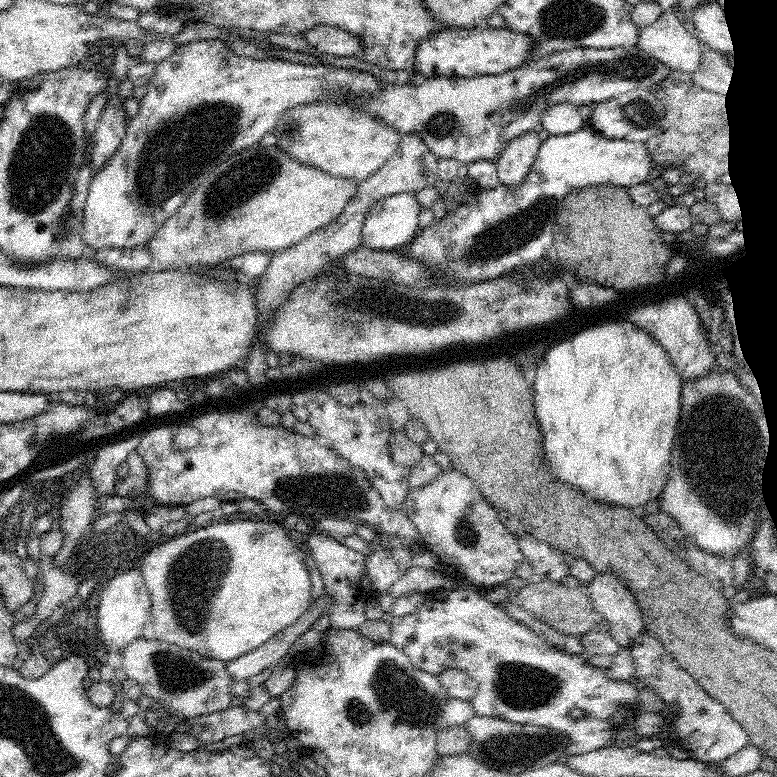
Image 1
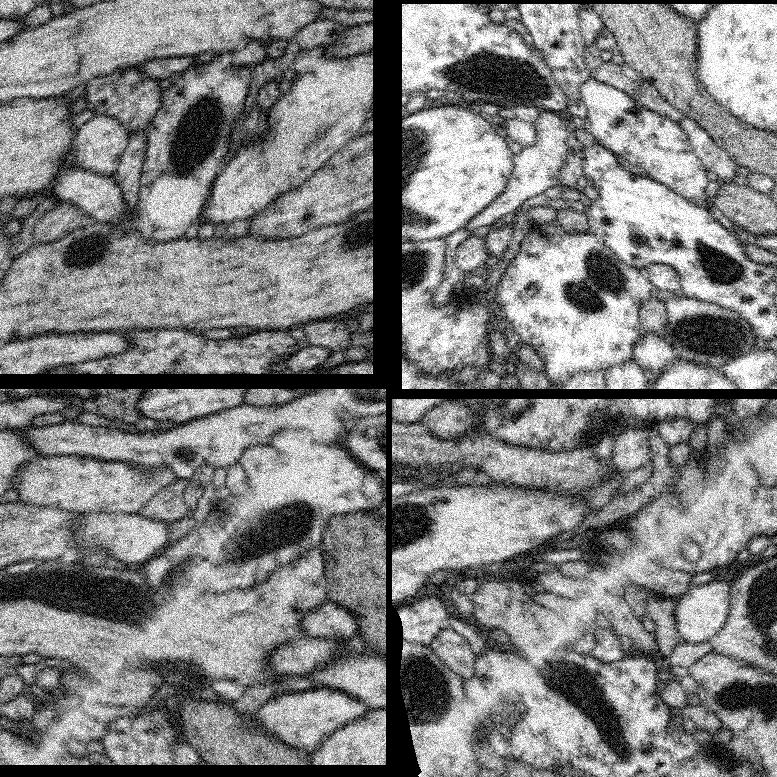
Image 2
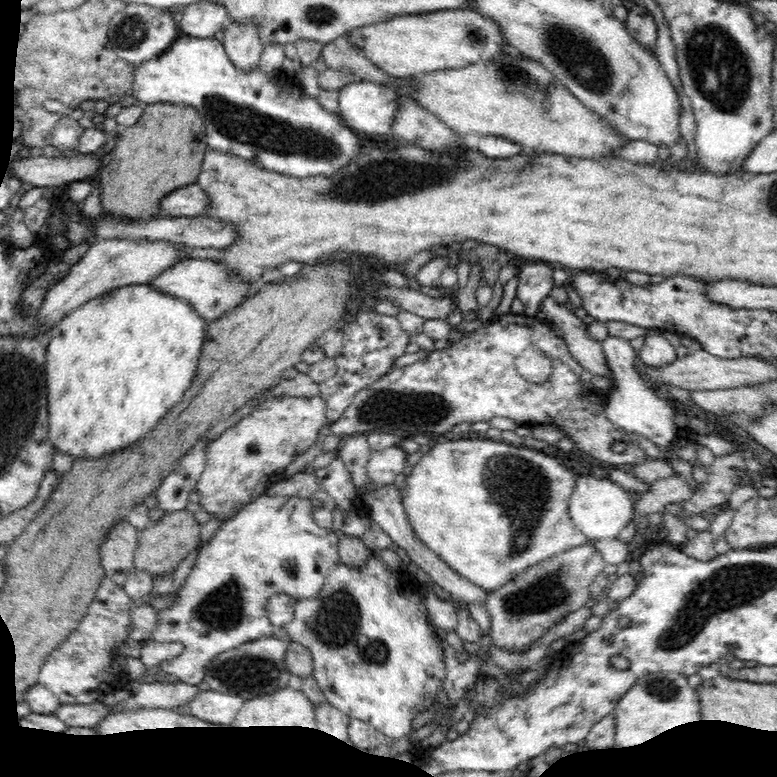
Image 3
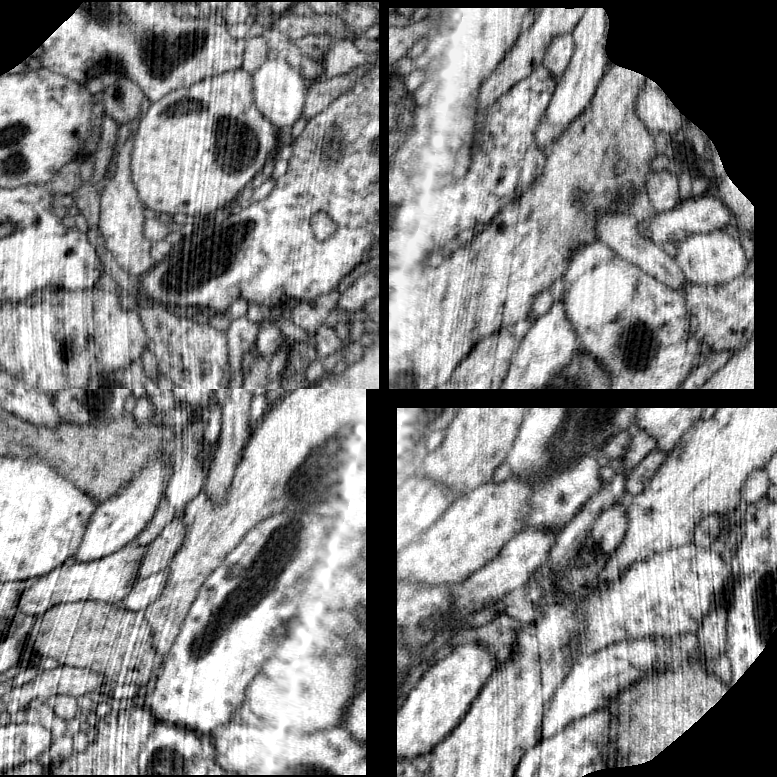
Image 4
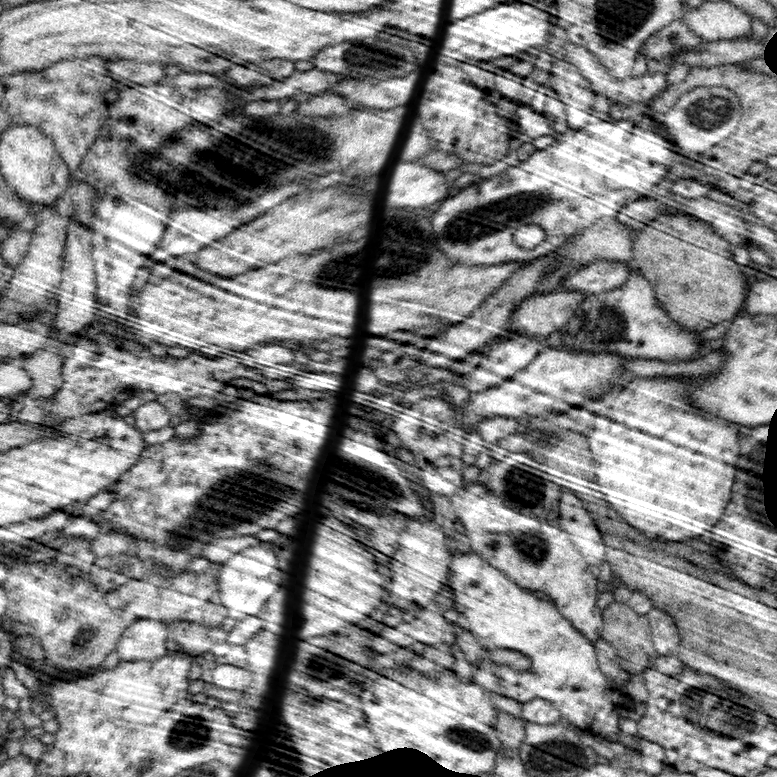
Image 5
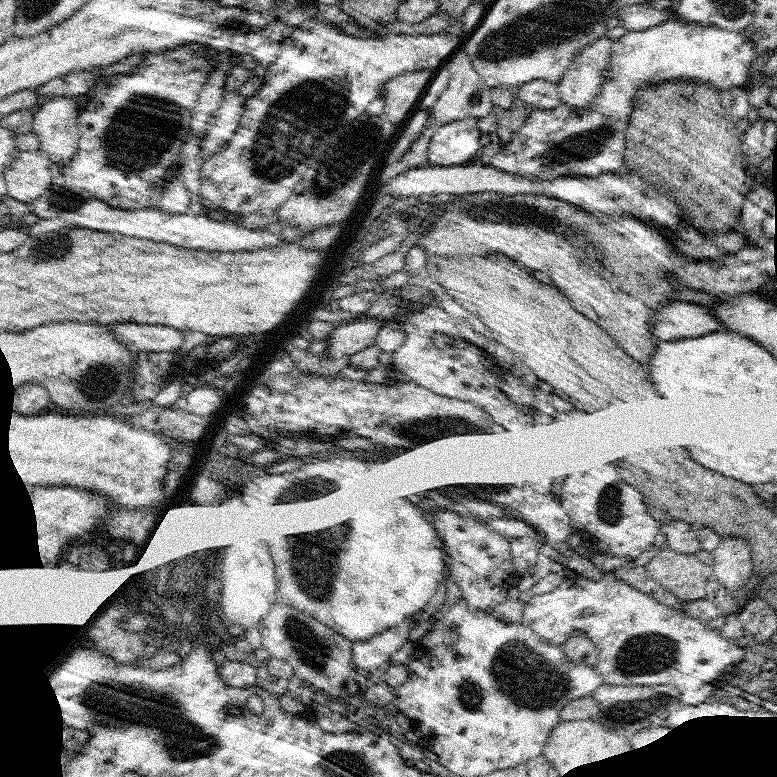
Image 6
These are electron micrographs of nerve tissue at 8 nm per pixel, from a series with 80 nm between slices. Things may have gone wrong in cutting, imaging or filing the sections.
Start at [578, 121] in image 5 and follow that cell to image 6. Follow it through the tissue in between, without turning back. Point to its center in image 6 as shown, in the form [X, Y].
[584, 80]

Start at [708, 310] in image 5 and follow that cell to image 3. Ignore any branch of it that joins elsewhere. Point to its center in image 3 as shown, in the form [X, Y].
[161, 152]

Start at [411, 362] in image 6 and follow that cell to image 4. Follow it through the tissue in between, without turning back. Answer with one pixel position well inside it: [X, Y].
[198, 361]

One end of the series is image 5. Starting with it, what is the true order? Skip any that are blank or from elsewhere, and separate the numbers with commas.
5, 4, 2, 3, 1, 6

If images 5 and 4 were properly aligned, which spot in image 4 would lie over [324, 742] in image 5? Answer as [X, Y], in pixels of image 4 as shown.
[74, 44]

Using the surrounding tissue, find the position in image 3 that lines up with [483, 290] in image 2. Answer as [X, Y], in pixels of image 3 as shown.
[456, 665]

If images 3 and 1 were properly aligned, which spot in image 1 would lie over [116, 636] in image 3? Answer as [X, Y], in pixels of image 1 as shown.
[651, 694]

